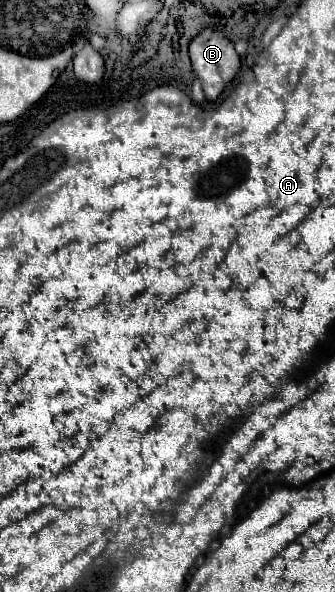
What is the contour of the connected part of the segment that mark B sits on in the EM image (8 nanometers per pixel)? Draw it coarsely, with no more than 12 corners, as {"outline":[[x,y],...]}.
{"outline":[[205,29],[191,41],[205,99],[217,101],[241,69],[233,43]]}

